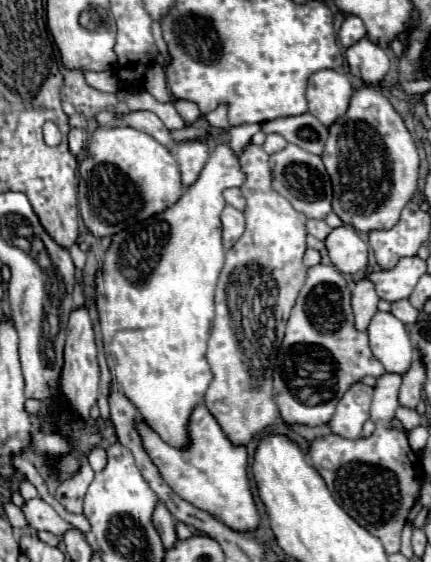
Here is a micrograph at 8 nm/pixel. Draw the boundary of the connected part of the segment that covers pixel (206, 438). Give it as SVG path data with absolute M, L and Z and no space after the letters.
M198 403L188 421L188 445L182 449L170 447L148 427L148 423L136 423L144 449L148 451L152 463L158 467L162 479L172 487L172 491L194 507L208 511L218 521L234 531L250 531L258 525L258 513L252 499L252 491L246 477L246 447L234 447L222 433L216 419L210 415L204 403Z

